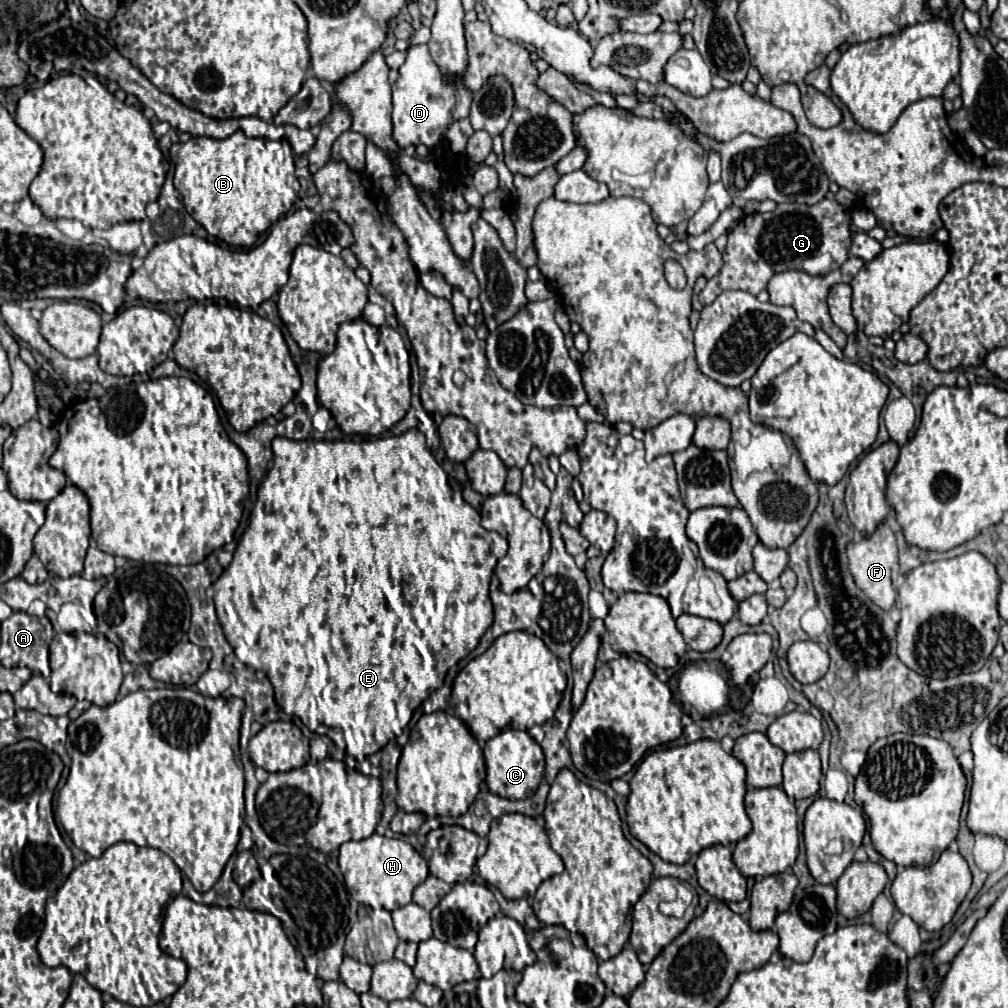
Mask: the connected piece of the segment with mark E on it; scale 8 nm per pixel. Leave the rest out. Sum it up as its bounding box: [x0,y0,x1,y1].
[213,429,507,762]

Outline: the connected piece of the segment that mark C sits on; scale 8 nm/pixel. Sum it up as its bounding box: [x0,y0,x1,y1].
[485,731,545,799]

